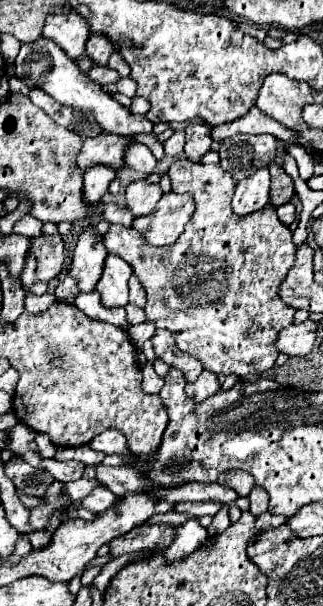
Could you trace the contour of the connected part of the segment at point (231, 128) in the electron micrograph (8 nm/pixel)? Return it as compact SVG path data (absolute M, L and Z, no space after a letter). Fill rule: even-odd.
M252 106L246 116L240 116L234 122L226 122L226 124L212 128L212 138L216 142L222 142L224 138L234 136L234 134L272 134L278 140L296 144L294 132L288 132L288 128L284 128L280 122L260 112L256 106Z

